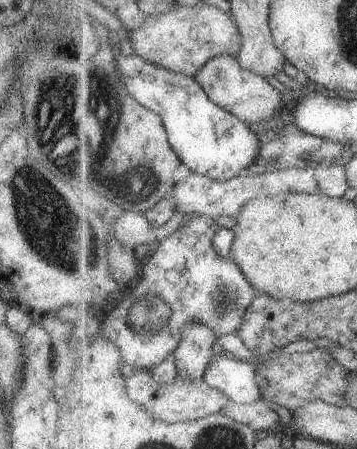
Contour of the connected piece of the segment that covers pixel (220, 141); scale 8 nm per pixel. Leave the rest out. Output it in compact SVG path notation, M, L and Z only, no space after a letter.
M97 38L90 42L96 48L101 70L117 76L127 85L130 95L138 103L162 116L173 150L181 156L192 173L204 174L225 182L246 174L246 170L257 162L262 144L251 129L252 126L214 103L196 78L146 61L122 44Z

